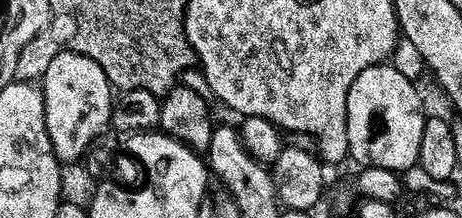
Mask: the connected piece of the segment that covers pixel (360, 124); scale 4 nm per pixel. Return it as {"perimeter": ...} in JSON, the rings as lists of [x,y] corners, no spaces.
{"perimeter":[[[392,63],[366,67],[350,83],[346,99],[346,146],[361,166],[386,167],[403,171],[417,164],[422,141],[425,111],[420,110],[420,97],[412,81]]]}

